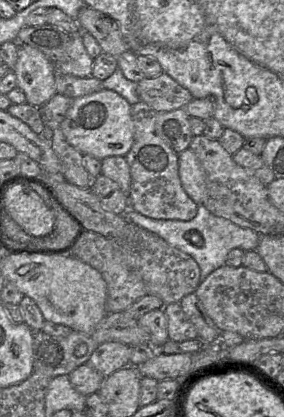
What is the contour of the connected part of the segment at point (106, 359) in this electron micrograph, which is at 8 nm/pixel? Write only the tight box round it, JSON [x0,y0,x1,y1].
[87,342,131,377]

